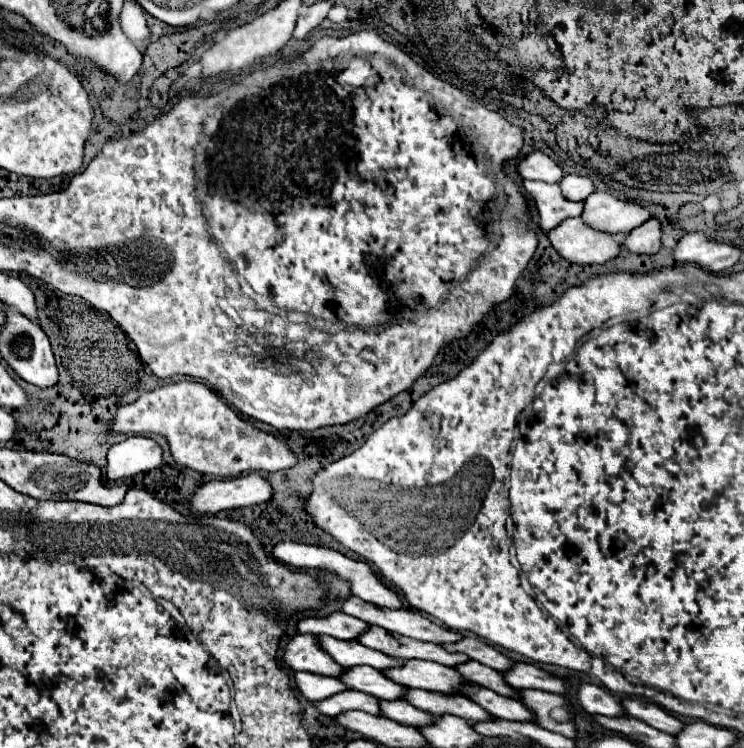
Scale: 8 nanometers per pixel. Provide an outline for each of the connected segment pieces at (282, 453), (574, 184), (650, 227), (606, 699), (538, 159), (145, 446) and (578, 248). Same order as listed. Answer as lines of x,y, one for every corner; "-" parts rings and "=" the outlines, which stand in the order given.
194,380
158,386
136,402
118,406
108,430
114,434
160,434
168,440
176,464
216,478
236,478
254,470
276,472
296,464
296,456
284,442
244,422
212,388
=
564,176
560,182
558,182
562,194
566,200
572,200
572,202
578,202
578,200
586,200
592,192
594,192
594,186
590,182
590,178
584,178
584,176
=
650,218
634,228
626,240
622,240
622,248
634,254
656,254
660,250
660,222
=
582,682
578,686
576,700
590,714
602,714
602,716
620,716
620,714
624,714
624,710
620,708
618,696
610,694
608,690
600,688
600,686
588,684
588,682
=
532,150
528,156
518,160
516,172
524,180
540,180
540,182
548,182
548,184
554,184
564,176
562,168
552,158
542,154
540,150
=
130,436
124,442
114,444
108,450
108,480
124,480
134,478
140,472
154,470
162,464
162,448
146,436
=
566,218
546,236
552,248
572,264
604,264
622,252
614,236
588,228
580,218

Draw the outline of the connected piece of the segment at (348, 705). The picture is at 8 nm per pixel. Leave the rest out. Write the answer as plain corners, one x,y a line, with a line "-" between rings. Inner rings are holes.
344,690
340,694
334,694
330,698
312,702
324,716
338,716
340,712
348,712
348,710
362,710
368,714
380,714
378,708
378,700
374,696
368,696
364,692
356,692
356,690

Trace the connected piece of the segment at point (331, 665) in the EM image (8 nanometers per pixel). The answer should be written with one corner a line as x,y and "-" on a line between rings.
296,634
286,642
282,662
294,672
304,670
322,676
336,676
336,672
344,670
326,652
320,652
320,648
316,648
316,638
308,634

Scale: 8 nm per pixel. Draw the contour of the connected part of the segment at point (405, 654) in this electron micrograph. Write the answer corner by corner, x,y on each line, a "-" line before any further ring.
370,626
356,640
372,650
380,650
380,652
384,652
392,658
400,658
400,660
420,658
420,660
434,660
434,662
444,664
444,666
456,666
456,664
468,660
468,656
444,652
444,648
440,648
438,644
416,642
408,636
400,636
400,634
388,632
388,630
378,628
378,626

